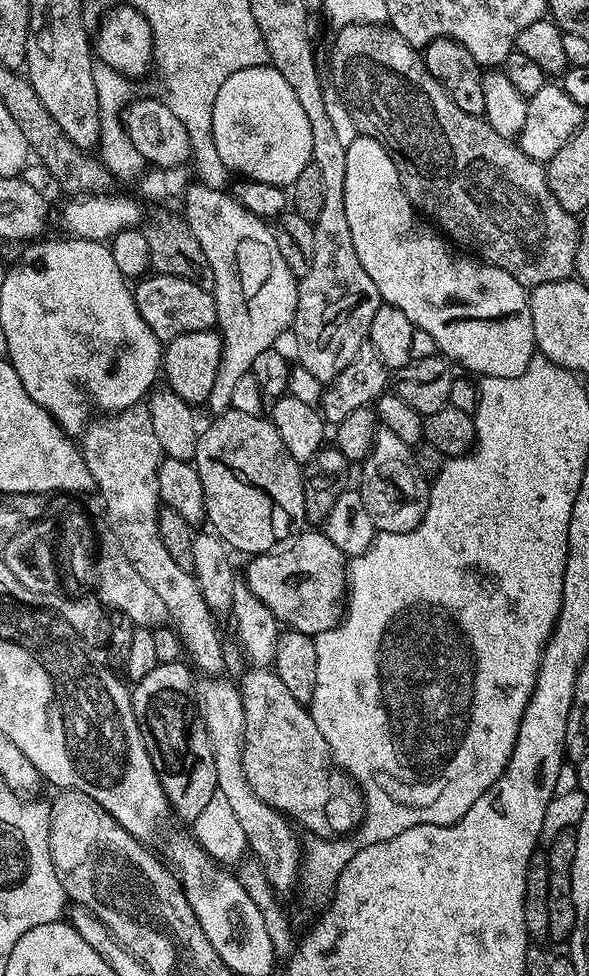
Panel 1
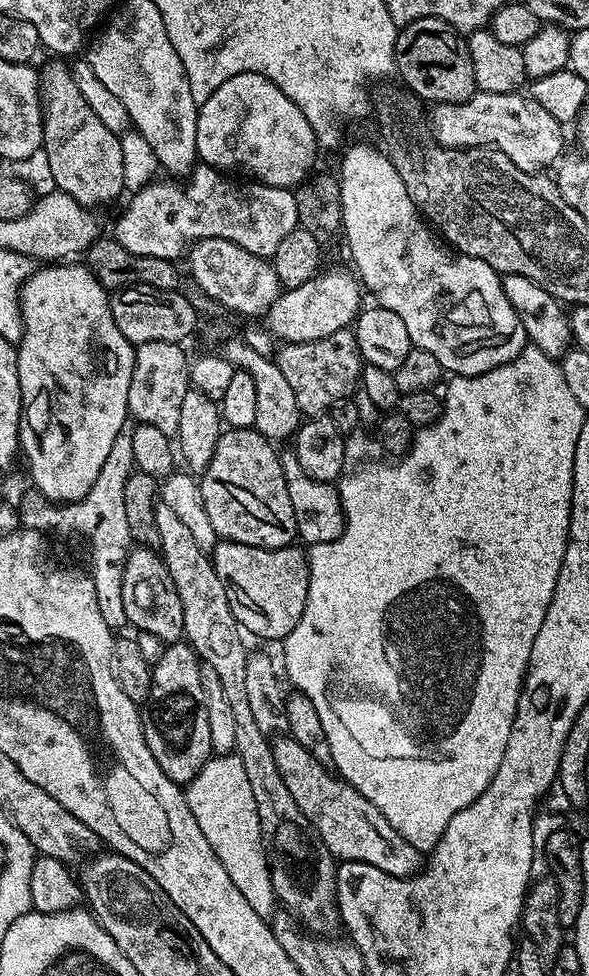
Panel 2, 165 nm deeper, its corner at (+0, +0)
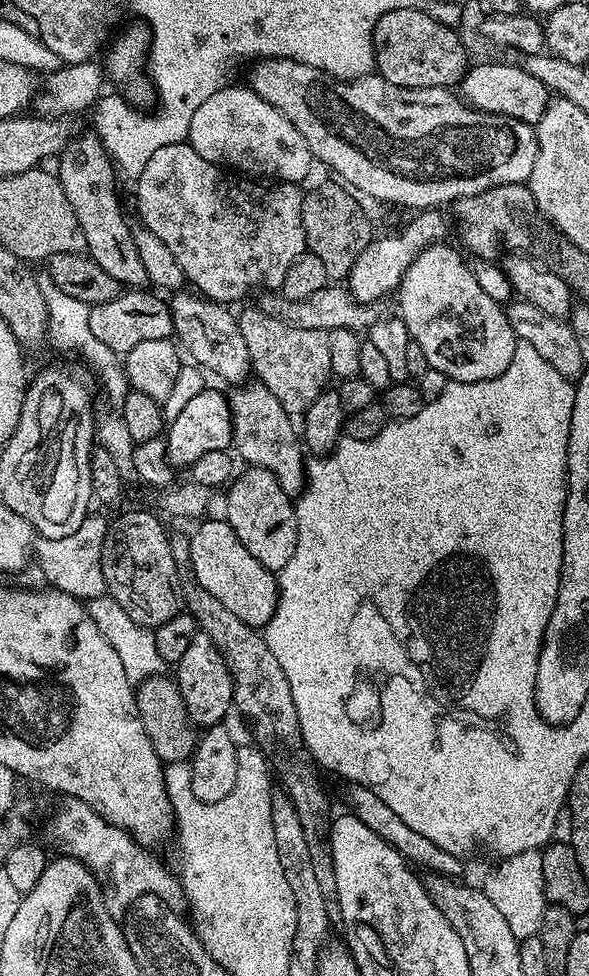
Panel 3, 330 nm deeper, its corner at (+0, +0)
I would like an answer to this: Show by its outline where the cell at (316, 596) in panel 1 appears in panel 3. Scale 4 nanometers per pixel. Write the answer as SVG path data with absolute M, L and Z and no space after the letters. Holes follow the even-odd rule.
M205 519L200 522L205 524L198 525L196 533L191 533L190 561L193 562L194 574L197 581L235 617L253 629L263 629L270 622L276 603L280 600L277 577L269 568L262 566L262 562L258 562L258 558L254 558L246 546L242 546L227 519L219 519Z

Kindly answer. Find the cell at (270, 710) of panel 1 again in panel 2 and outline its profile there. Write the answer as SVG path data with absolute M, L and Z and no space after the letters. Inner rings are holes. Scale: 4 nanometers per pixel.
M287 734L272 740L272 753L290 794L294 794L294 802L298 802L298 810L306 814L326 850L330 850L337 861L362 862L403 880L415 876L425 867L425 857L410 846L410 842L390 826L390 822L386 822L386 814L374 806L371 795L359 792L349 781L333 774L326 765L318 762L318 758L314 758L314 754L310 754L310 750Z

